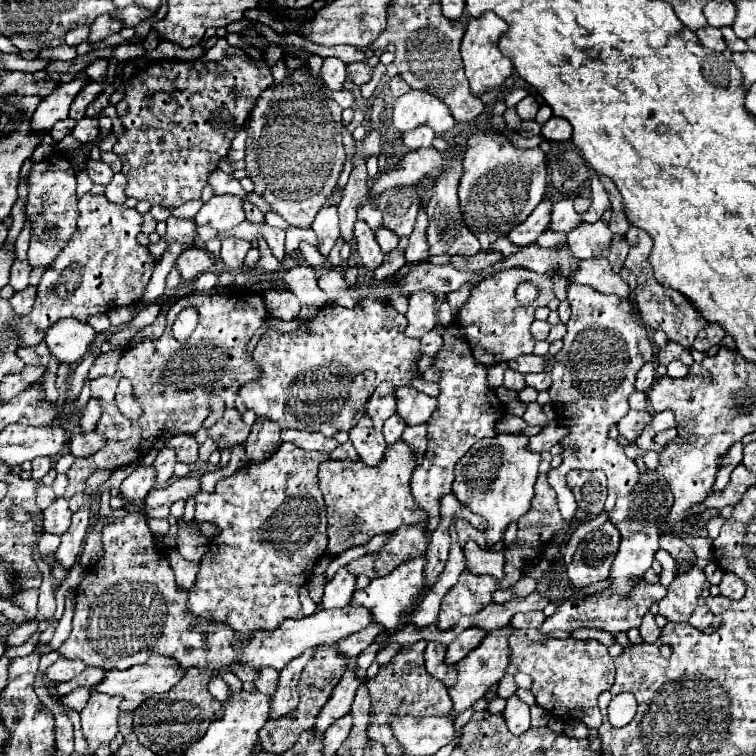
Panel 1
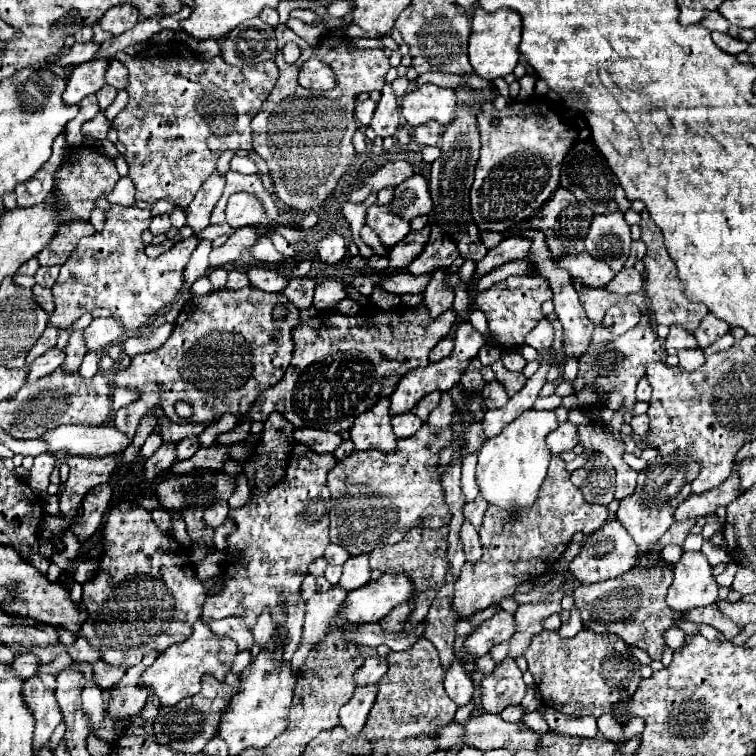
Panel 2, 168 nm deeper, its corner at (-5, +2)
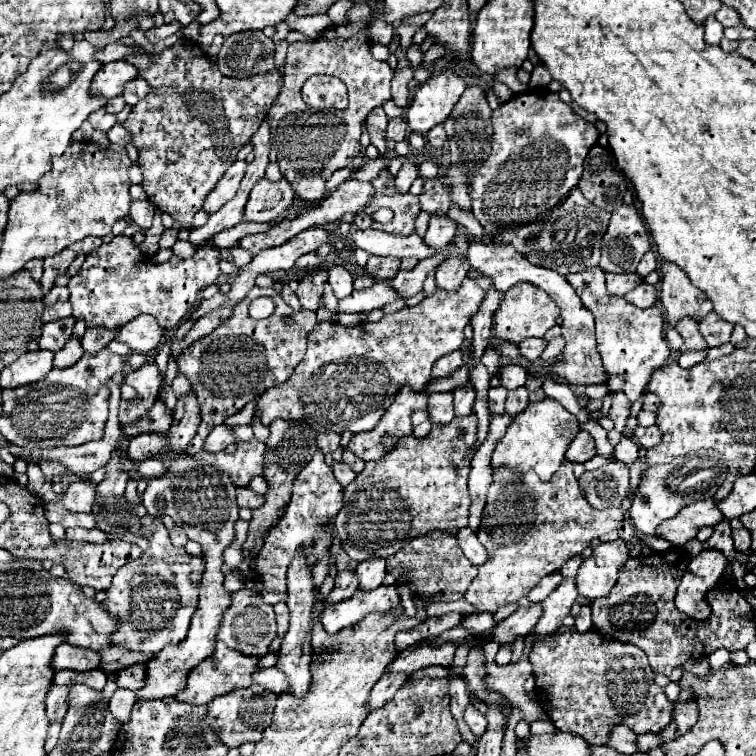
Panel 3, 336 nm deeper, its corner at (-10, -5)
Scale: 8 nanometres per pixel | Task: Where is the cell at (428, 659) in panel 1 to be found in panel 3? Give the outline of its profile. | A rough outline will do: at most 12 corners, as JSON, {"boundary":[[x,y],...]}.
{"boundary":[[474,707],[464,709],[464,721],[474,735],[486,731],[486,717]]}

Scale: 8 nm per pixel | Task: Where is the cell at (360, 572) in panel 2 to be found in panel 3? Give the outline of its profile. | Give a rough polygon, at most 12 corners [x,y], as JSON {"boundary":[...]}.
{"boundary":[[384,559],[358,563],[360,591],[374,591],[386,575]]}

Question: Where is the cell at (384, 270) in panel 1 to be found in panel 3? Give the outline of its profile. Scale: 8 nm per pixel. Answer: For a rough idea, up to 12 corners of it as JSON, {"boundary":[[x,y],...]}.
{"boundary":[[434,215],[424,241],[432,251],[444,247],[456,235],[456,223]]}

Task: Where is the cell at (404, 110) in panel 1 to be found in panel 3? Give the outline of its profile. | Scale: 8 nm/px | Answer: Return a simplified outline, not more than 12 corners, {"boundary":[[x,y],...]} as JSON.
{"boundary":[[434,73],[406,109],[412,131],[444,123],[464,79]]}

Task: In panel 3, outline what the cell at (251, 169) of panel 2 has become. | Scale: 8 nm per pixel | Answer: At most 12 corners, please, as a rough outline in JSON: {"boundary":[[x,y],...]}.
{"boundary":[[236,161],[208,193],[204,211],[212,215],[238,191],[246,161]]}

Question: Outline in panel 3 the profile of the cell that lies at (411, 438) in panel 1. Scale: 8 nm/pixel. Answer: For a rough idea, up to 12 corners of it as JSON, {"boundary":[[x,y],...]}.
{"boundary":[[470,383],[454,391],[456,417],[468,417],[474,405]]}

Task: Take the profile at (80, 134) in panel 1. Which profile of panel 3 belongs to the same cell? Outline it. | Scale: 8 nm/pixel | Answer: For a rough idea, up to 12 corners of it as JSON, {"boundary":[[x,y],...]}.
{"boundary":[[116,123],[108,133],[108,139],[118,145],[130,143],[128,131]]}

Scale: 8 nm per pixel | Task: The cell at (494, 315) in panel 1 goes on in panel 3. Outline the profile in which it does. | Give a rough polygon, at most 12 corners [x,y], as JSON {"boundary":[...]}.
{"boundary":[[516,283],[494,313],[492,333],[510,343],[544,337],[560,307]]}

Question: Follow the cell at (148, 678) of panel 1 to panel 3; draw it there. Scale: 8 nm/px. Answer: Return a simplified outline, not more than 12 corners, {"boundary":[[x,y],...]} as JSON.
{"boundary":[[218,641],[176,699],[204,707],[250,687],[258,659]]}

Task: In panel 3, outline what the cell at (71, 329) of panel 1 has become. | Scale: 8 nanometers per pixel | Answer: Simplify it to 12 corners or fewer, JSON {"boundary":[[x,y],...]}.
{"boundary":[[150,315],[124,323],[116,341],[138,353],[156,351],[164,329]]}

